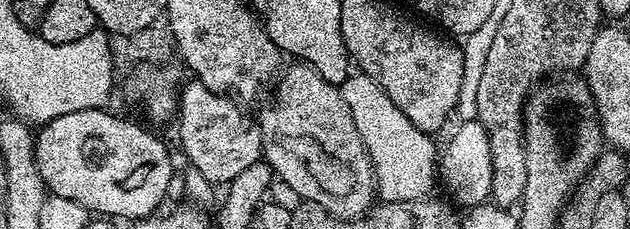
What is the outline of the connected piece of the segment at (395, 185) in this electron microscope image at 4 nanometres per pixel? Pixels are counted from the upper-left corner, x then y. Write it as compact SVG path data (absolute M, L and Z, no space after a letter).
M359 72L349 73L348 78L339 87L342 100L346 100L346 108L350 108L350 116L354 116L354 128L362 136L376 173L376 193L386 202L413 202L415 198L425 197L432 186L432 181L438 178L438 146L431 142L429 135L419 130L409 118L404 115L402 108L386 96L386 92L370 76Z

